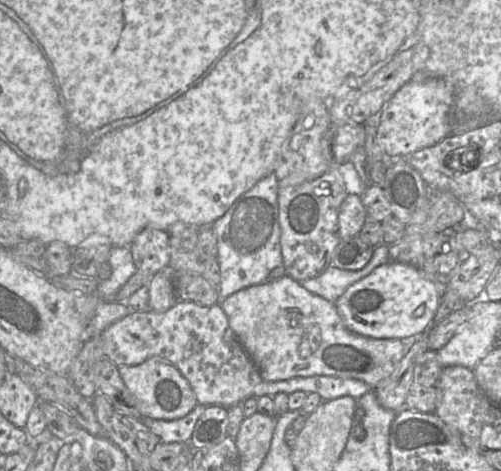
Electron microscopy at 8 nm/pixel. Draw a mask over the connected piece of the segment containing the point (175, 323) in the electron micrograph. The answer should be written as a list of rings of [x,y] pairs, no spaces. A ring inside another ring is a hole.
[[[178,300],[165,312],[131,312],[107,327],[101,333],[101,338],[105,357],[118,367],[139,365],[152,357],[171,363],[189,382],[197,403],[205,406],[230,408],[241,405],[263,381],[258,368],[232,332],[228,318],[219,304],[203,306],[191,301]]]

